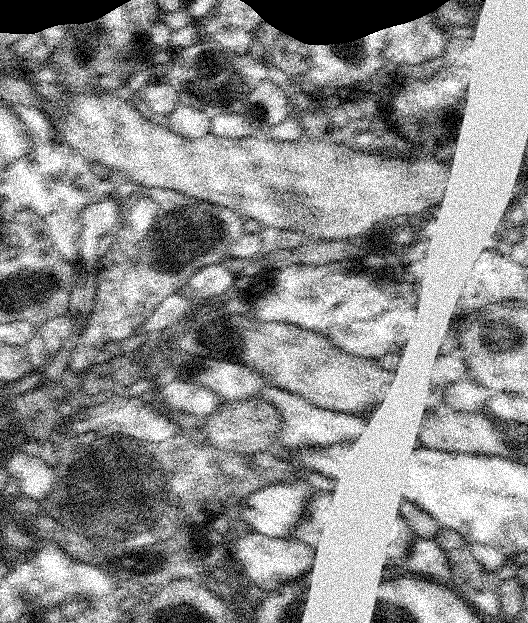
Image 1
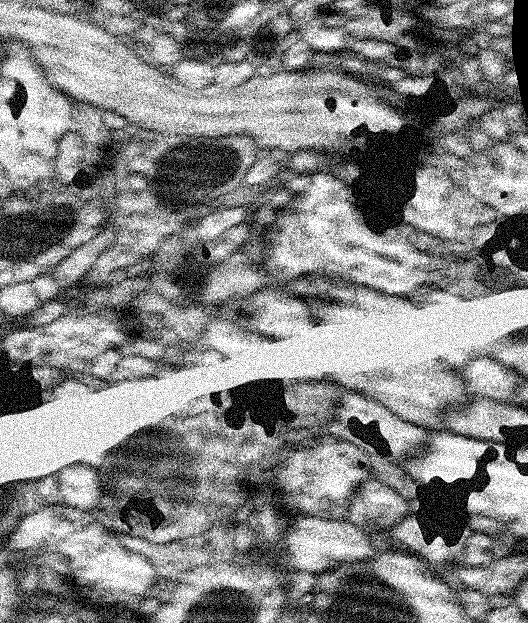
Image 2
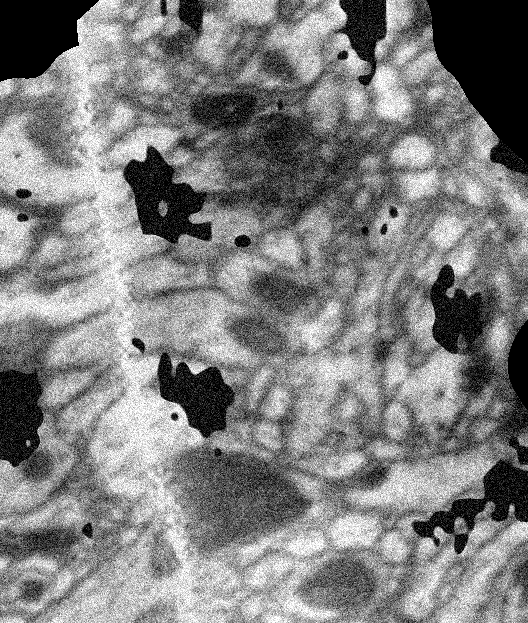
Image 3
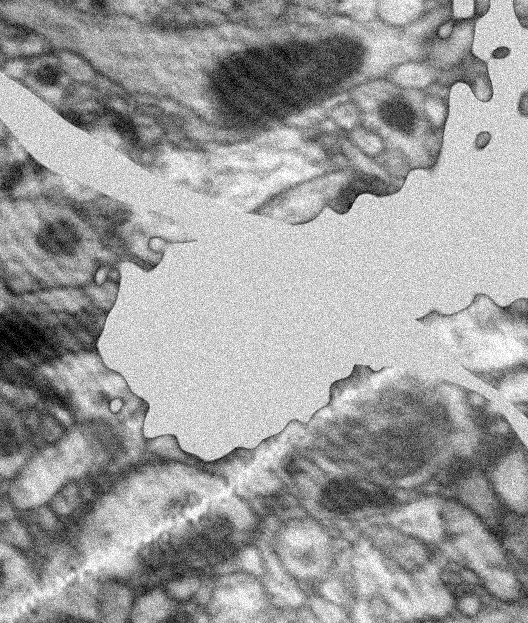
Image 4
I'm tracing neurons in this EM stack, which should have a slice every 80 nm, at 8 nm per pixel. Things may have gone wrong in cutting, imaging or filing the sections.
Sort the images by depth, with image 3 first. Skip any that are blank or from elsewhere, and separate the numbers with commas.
3, 4, 1, 2

